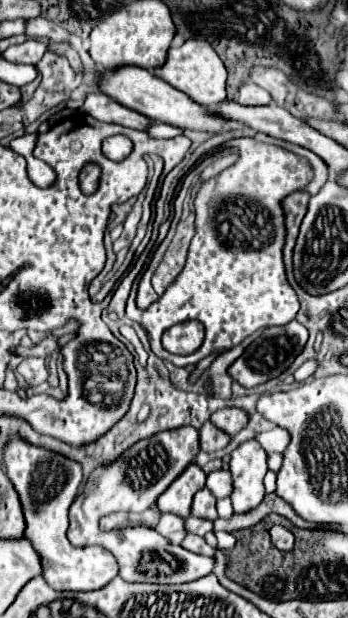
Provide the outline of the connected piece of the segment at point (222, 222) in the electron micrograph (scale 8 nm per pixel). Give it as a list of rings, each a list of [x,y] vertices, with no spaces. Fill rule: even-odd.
[[[234,138],[225,146],[238,151],[238,160],[218,176],[202,182],[196,192],[193,203],[196,234],[192,238],[182,274],[148,310],[136,308],[134,292],[126,304],[126,316],[146,328],[150,350],[160,360],[168,360],[177,367],[196,365],[202,358],[214,352],[230,350],[248,338],[251,344],[268,326],[292,322],[300,310],[298,296],[286,280],[282,260],[282,248],[286,242],[282,200],[310,182],[310,164],[302,156],[274,144],[262,144],[254,138]],[[232,232],[240,232],[242,242],[232,240]],[[244,236],[258,240],[252,240],[252,246],[244,246]],[[186,320],[200,320],[206,326],[202,346],[185,356],[167,352],[160,342],[162,334],[172,324]]]

